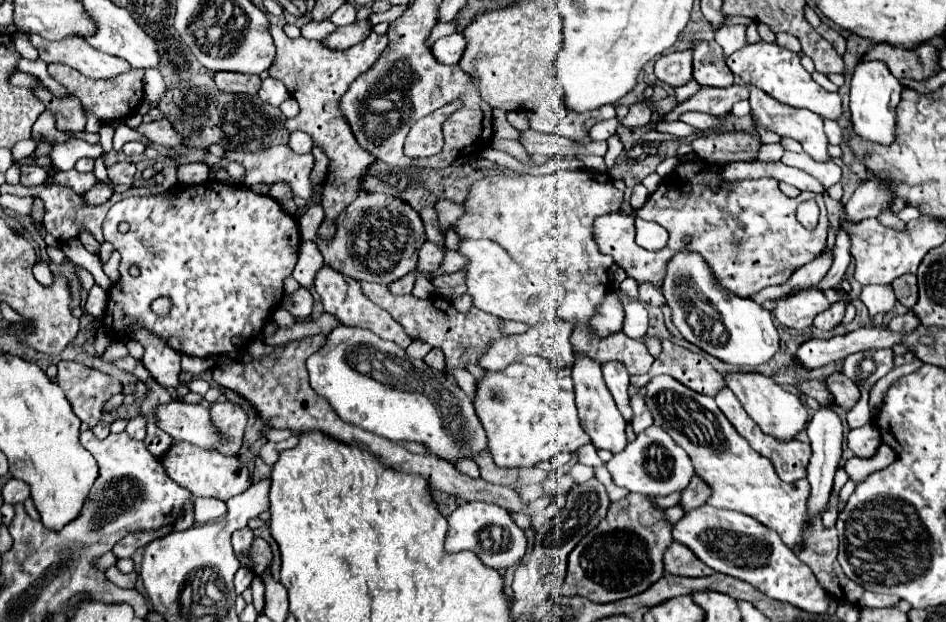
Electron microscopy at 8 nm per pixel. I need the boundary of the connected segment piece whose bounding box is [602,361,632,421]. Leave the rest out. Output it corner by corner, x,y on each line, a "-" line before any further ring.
608,361
602,363
602,373
604,373
604,381
614,397
614,403
618,407
618,411
622,413
622,417
626,421
632,419
632,411
630,411
630,399
628,399
628,371
624,367
624,363
618,361

